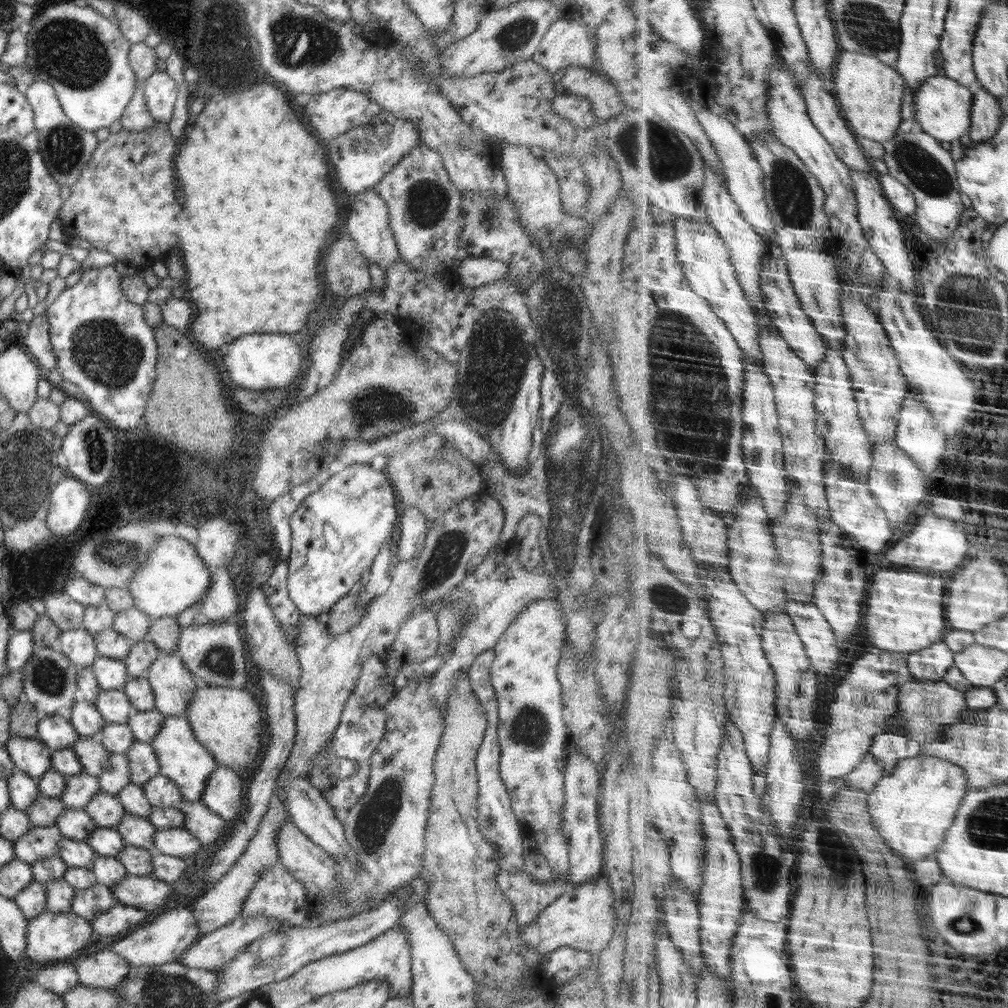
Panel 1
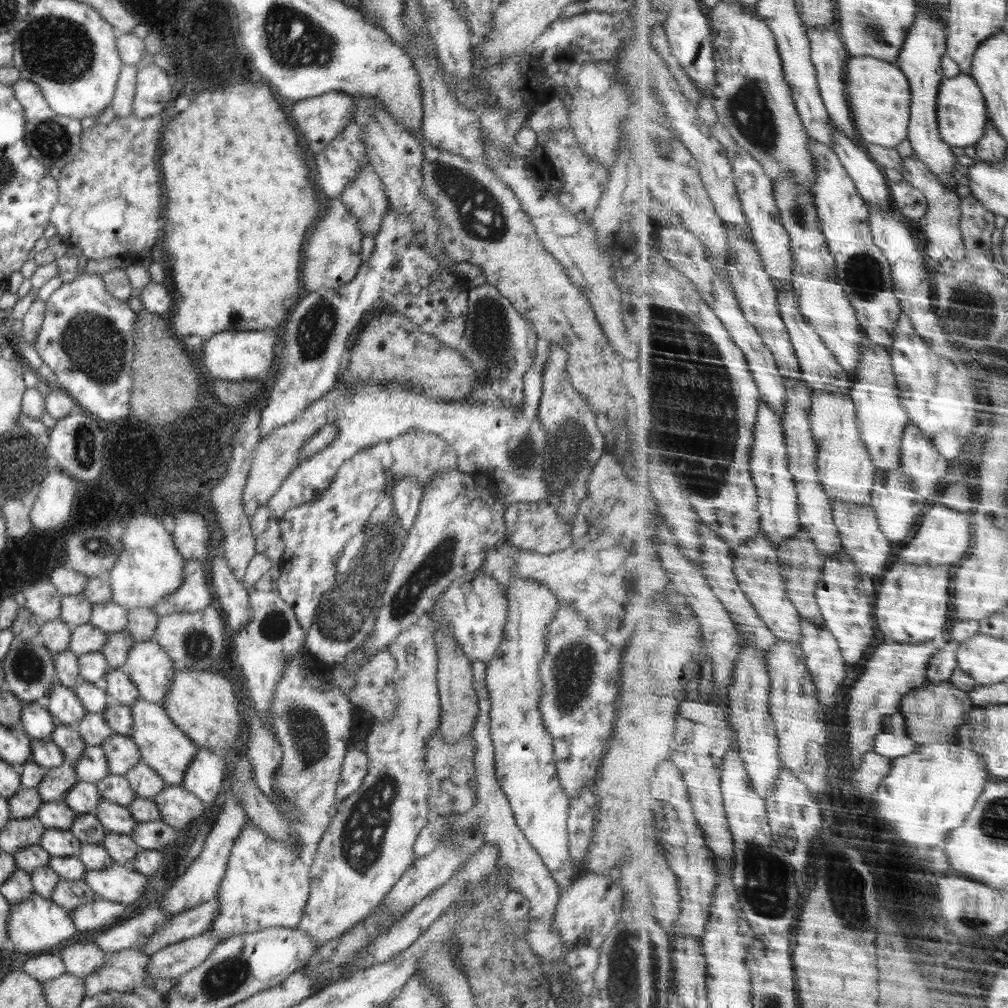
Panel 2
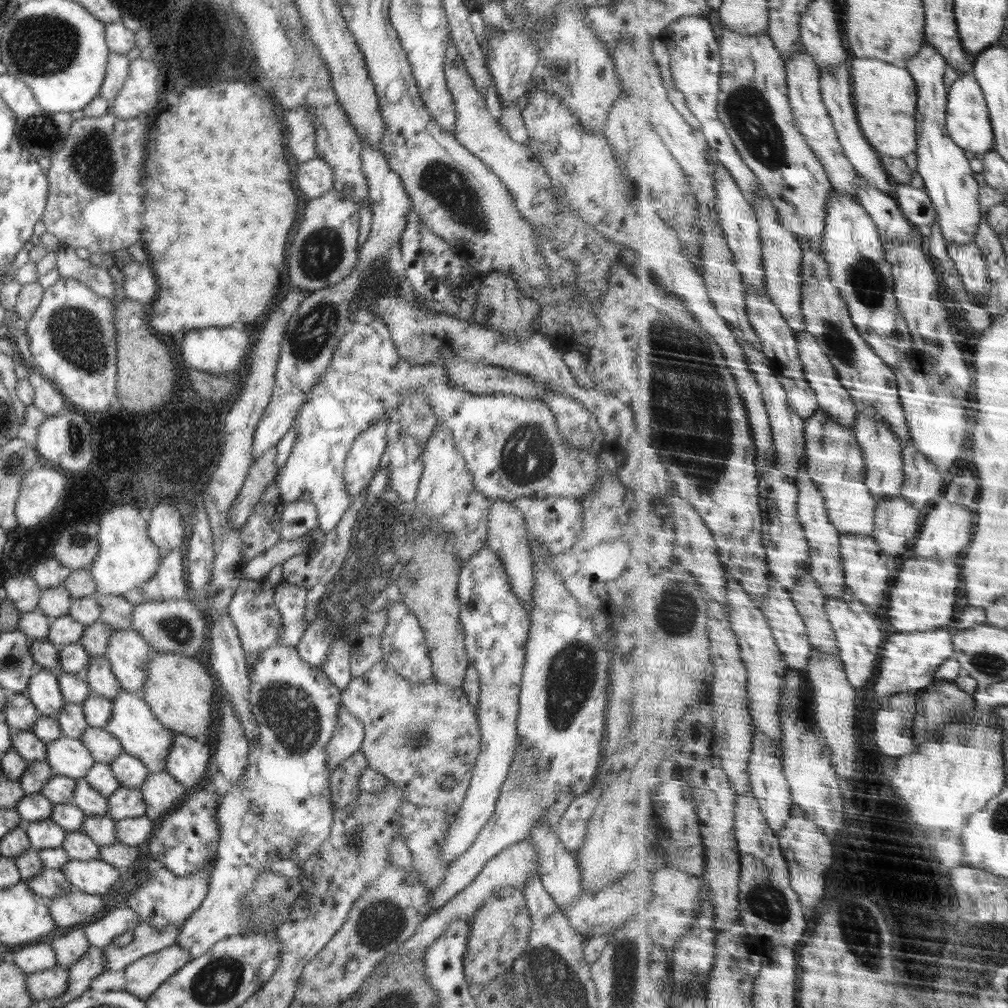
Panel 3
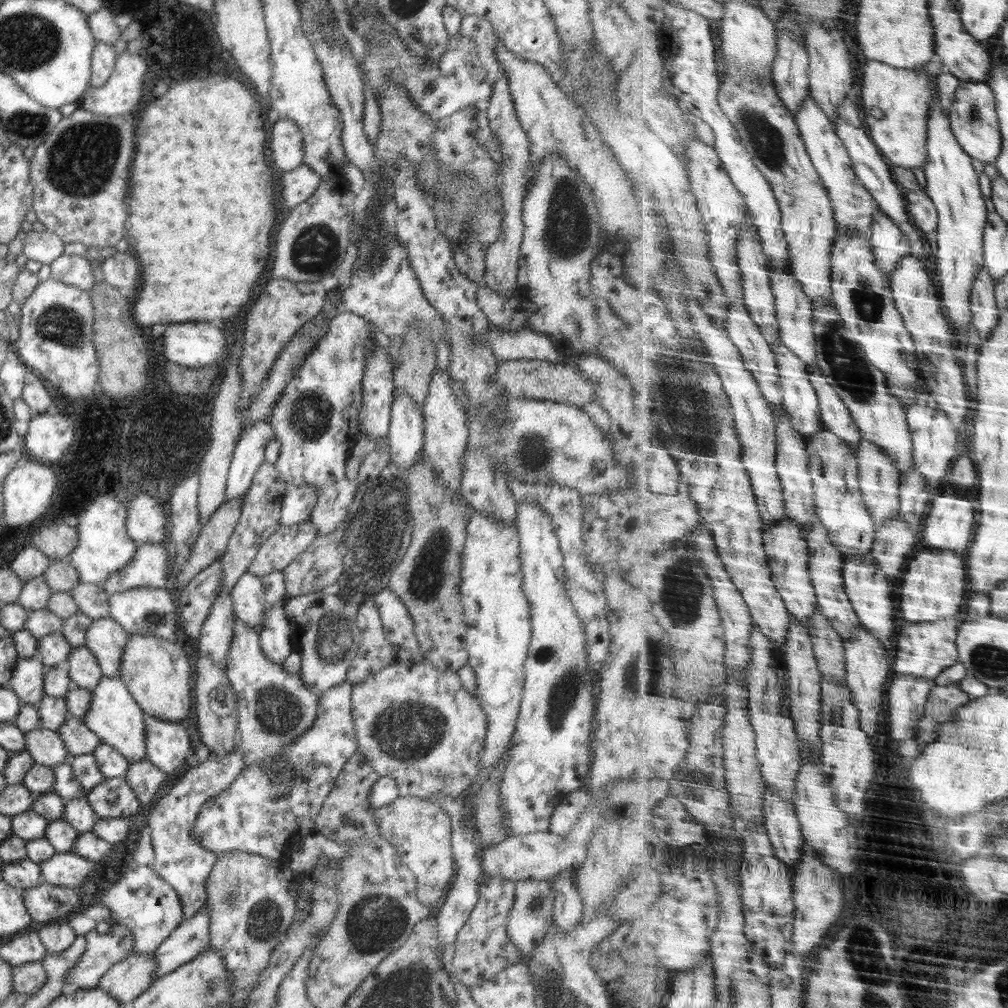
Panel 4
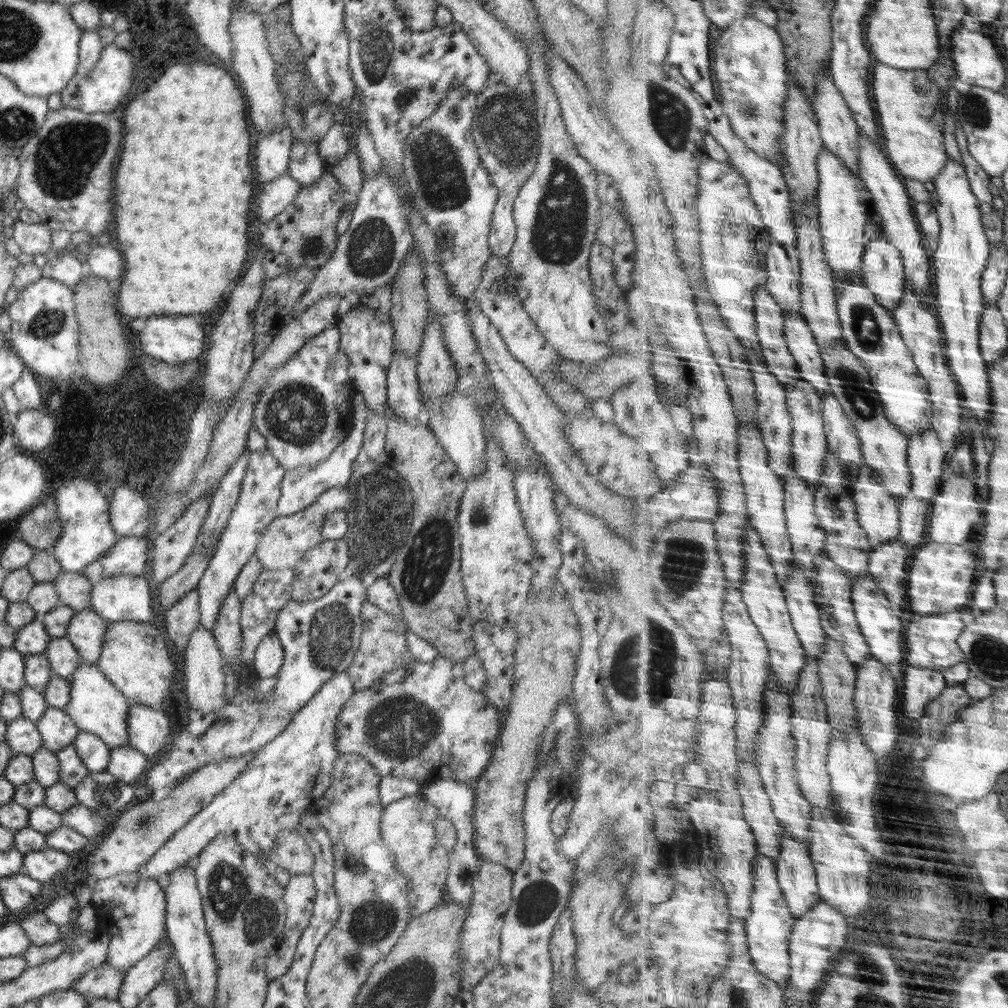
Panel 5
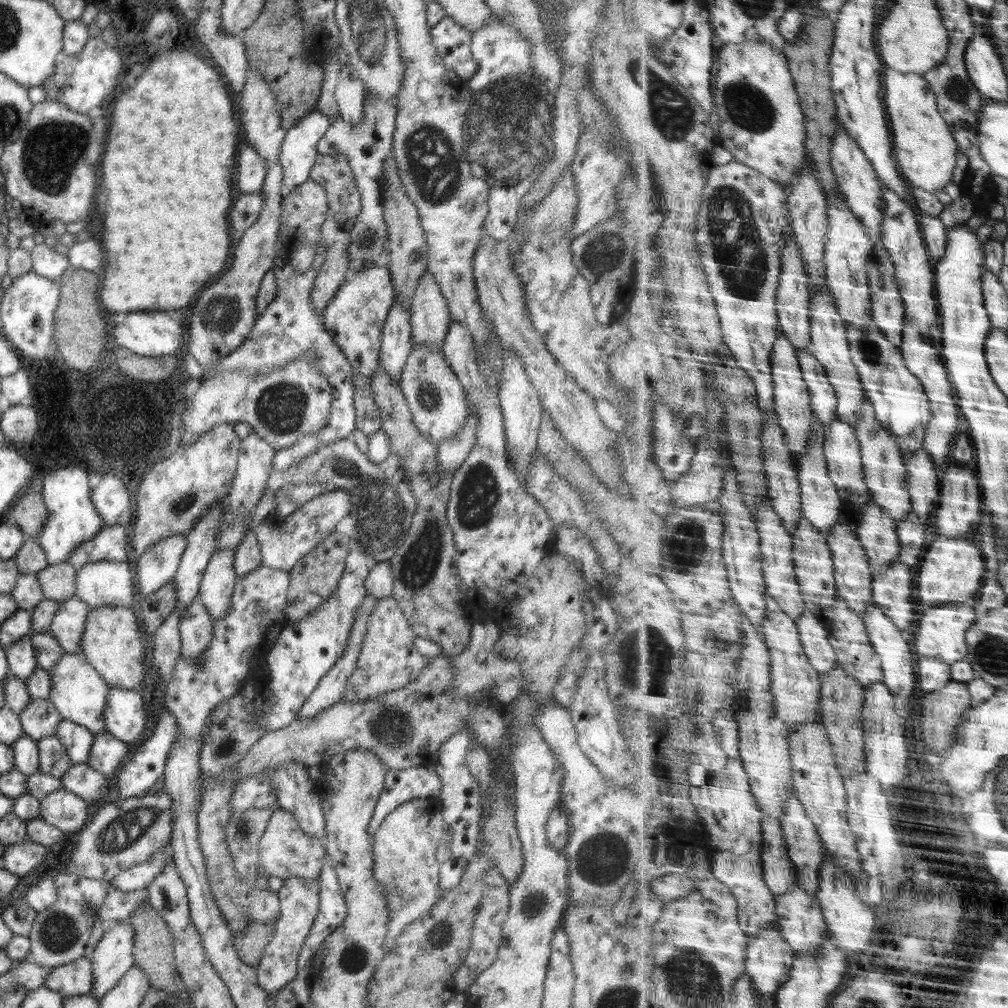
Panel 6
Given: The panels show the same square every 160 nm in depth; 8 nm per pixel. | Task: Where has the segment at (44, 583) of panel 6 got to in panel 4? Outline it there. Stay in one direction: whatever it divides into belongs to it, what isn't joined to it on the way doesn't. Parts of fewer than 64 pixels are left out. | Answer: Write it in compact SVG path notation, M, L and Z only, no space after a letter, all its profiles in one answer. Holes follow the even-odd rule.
M80 581L69 592L78 607L78 611L92 620L111 618L110 615L110 594L100 585L86 584Z

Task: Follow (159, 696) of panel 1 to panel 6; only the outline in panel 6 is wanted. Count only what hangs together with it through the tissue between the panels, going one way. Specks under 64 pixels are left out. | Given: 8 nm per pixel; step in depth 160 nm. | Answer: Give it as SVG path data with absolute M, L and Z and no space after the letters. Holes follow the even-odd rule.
M77 597L59 604L50 624L50 633L66 653L81 653L81 636L91 608Z

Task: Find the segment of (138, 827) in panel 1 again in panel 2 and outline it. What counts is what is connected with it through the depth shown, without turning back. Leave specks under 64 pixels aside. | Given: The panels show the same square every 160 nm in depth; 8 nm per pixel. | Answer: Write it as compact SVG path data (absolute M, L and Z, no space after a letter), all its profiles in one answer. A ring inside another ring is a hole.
M100 799L95 816L108 832L127 834L131 836L138 821L125 806L120 806L111 800Z

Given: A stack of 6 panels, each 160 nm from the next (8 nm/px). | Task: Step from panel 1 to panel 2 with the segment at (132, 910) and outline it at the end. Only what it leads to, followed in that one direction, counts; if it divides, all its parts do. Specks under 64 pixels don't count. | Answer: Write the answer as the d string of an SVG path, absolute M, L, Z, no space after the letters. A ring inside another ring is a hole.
M98 898L77 906L70 913L77 930L98 930L123 921L126 907L124 903Z

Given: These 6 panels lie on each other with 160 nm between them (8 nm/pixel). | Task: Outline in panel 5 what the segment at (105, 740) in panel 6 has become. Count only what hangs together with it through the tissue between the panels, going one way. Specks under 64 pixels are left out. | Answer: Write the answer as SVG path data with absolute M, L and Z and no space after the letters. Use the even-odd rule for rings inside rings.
M120 745L110 751L106 772L129 785L142 779L148 770L148 757L130 745Z

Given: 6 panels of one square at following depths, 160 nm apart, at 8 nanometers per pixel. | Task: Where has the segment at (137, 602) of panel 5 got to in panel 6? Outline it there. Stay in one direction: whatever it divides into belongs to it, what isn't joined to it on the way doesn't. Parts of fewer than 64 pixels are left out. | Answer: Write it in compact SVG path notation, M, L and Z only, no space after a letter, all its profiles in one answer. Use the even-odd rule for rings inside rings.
M88 562L76 572L76 597L90 608L128 608L134 606L136 572L131 562Z

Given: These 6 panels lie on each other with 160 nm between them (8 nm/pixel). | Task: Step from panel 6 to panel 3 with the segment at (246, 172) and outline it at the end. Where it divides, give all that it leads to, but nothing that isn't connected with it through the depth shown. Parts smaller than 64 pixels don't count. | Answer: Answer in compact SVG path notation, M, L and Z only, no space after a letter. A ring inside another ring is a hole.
M305 106L294 110L283 111L282 121L288 130L288 152L303 163L316 157L316 127L312 123L312 115Z

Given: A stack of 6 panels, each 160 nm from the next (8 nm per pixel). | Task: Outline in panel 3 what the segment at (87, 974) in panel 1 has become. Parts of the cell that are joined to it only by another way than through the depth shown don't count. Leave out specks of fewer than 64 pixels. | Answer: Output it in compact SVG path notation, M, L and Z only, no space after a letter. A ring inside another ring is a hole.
M83 929L67 931L64 935L58 933L47 941L54 949L57 964L66 970L83 957L91 945Z

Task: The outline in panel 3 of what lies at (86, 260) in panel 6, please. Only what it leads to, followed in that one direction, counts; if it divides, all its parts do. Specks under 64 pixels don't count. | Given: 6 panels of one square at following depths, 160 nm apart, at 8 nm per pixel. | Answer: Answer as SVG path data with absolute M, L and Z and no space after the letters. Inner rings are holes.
M130 261L121 268L124 279L124 294L126 297L137 300L145 306L150 306L157 295L157 278L149 263Z

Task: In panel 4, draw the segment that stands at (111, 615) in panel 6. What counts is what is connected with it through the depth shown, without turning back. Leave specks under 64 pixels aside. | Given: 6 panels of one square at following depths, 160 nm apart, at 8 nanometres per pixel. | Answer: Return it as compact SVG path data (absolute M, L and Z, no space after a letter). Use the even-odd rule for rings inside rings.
M130 634L121 662L119 678L146 714L177 723L182 722L180 719L188 720L193 707L193 670L180 642L152 635Z

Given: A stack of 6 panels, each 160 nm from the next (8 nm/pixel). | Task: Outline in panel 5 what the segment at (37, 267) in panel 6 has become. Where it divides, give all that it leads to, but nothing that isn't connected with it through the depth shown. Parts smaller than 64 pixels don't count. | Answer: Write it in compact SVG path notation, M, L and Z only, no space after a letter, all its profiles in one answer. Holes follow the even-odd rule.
M73 253L48 259L41 271L42 277L60 281L74 288L85 277L87 268Z

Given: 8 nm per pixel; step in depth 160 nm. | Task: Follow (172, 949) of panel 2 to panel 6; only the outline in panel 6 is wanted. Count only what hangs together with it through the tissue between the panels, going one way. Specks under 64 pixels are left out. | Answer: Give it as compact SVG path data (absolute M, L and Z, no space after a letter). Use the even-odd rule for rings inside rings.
M89 958L53 967L45 978L45 987L62 997L89 994L93 985L92 963Z

